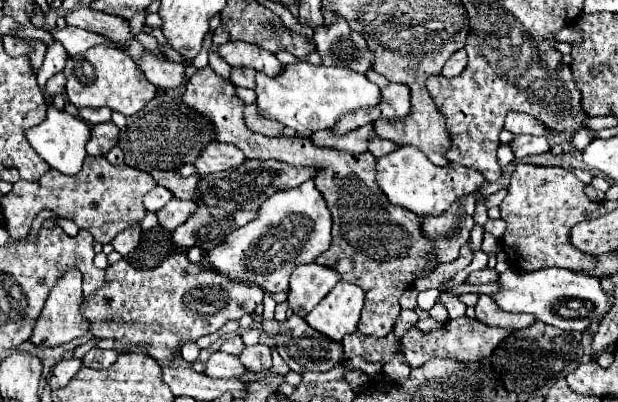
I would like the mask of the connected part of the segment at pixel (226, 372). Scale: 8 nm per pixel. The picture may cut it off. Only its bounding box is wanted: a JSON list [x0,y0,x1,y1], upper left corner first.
[203,352,245,378]

